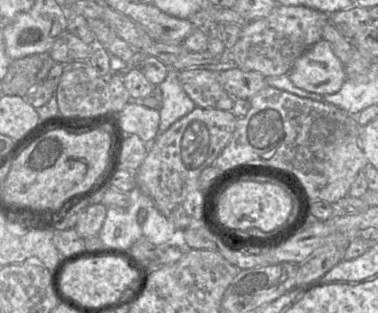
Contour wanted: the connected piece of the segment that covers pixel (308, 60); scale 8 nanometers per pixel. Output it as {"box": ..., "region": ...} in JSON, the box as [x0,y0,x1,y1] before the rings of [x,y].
{"box":[288,39,346,96],"region":[[[324,39],[295,61],[288,76],[296,87],[321,96],[337,93],[346,81],[344,64]]]}

